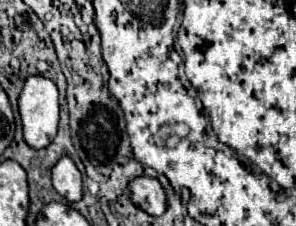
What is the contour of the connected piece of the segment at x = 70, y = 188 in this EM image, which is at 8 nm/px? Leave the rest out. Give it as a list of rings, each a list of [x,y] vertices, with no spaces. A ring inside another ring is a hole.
[[[65,155],[57,161],[57,165],[53,167],[51,173],[51,181],[55,191],[65,197],[69,203],[79,201],[83,195],[83,181],[81,181],[81,173],[75,167],[75,163]]]

